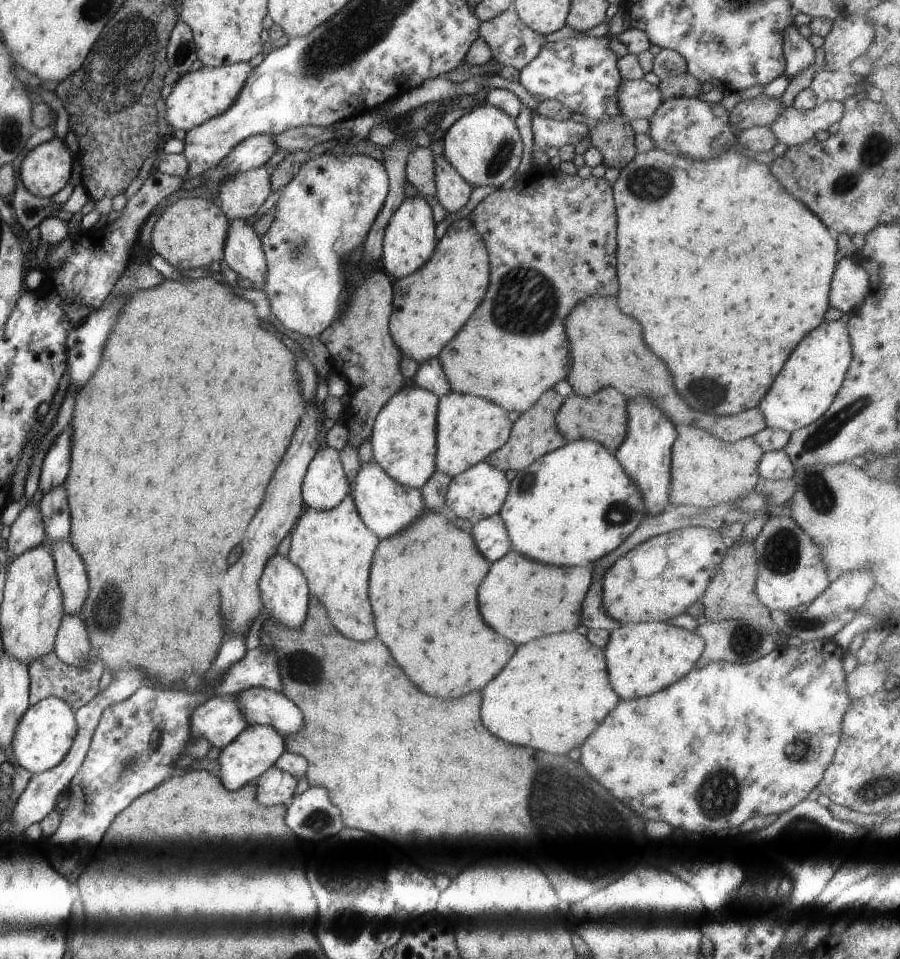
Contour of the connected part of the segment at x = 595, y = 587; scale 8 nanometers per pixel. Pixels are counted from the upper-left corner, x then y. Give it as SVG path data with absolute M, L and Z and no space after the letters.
M601 581L591 582L585 598L583 598L583 606L581 606L581 630L603 629L611 632L617 628L619 624L616 620L610 619L601 606Z

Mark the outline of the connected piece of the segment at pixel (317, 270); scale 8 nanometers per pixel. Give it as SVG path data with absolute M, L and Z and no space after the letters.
M324 152L299 164L296 174L278 190L283 193L275 202L273 222L260 236L266 262L264 292L270 314L283 324L285 330L317 337L338 316L341 295L346 284L341 264L363 242L373 219L382 207L388 191L388 176L383 163L371 157L357 153L350 156L329 156Z

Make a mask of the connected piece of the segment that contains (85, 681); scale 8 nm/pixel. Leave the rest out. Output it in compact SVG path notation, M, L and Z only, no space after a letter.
M51 651L49 654L37 657L28 664L28 701L33 704L45 697L55 697L65 701L65 704L68 704L73 710L78 709L97 694L98 680L103 669L104 664L99 658L93 657L89 668L78 669L63 664Z

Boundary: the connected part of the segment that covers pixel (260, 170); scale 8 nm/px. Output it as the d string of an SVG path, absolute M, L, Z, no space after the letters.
M262 165L225 177L218 188L217 202L227 220L246 219L254 214L271 192L269 178Z

